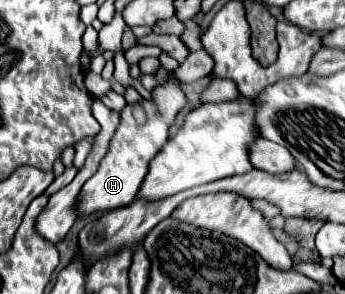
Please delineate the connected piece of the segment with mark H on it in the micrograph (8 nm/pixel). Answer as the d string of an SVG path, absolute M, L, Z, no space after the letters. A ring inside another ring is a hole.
M174 71L166 73L164 81L158 83L156 89L152 89L150 99L142 99L138 103L130 103L120 113L120 125L110 141L108 153L100 161L98 171L84 183L84 193L80 195L80 213L94 213L104 209L116 209L124 207L134 201L134 197L140 191L140 185L148 173L150 161L162 151L162 147L168 143L170 127L174 127L178 111L188 105L188 97L184 89L180 87L178 77Z

